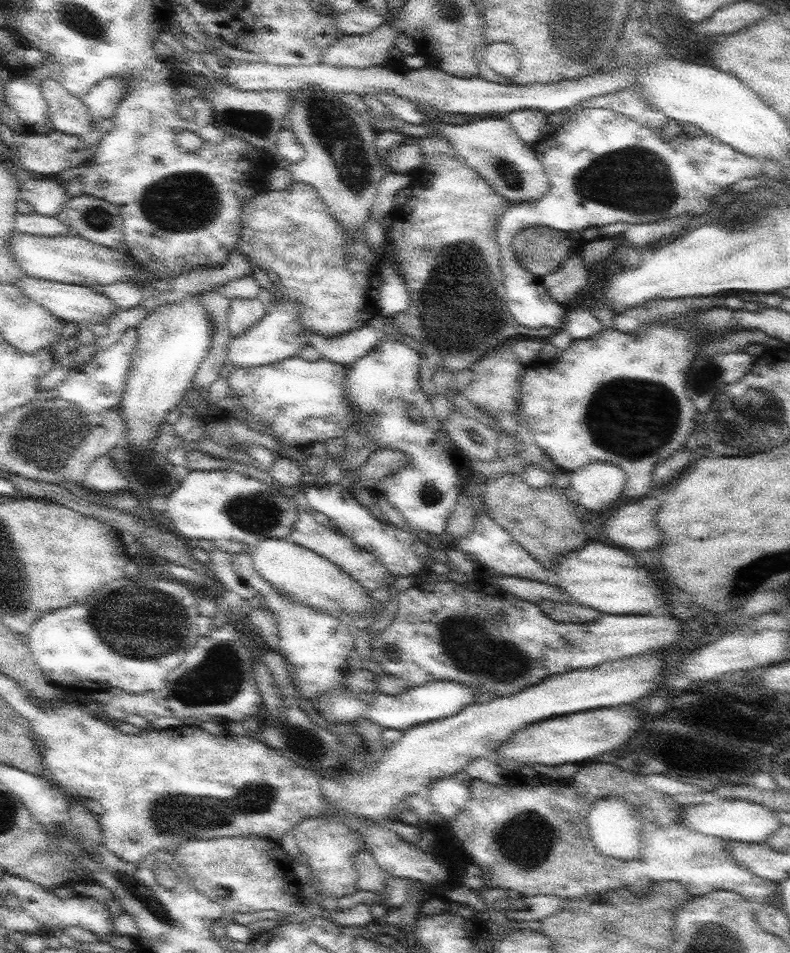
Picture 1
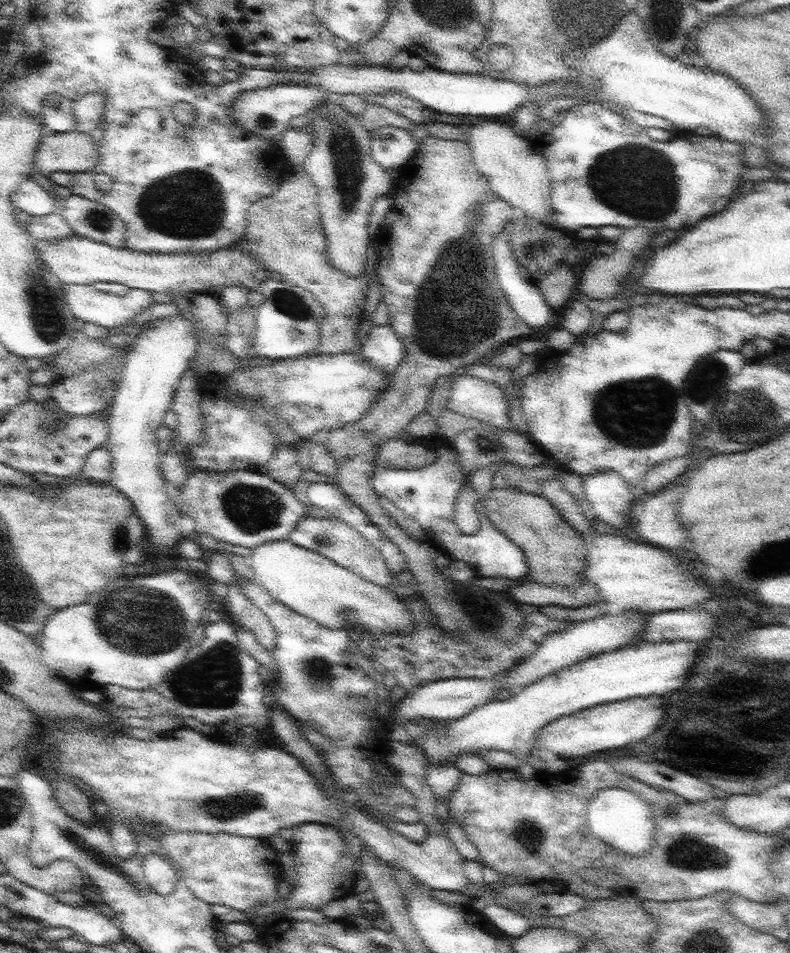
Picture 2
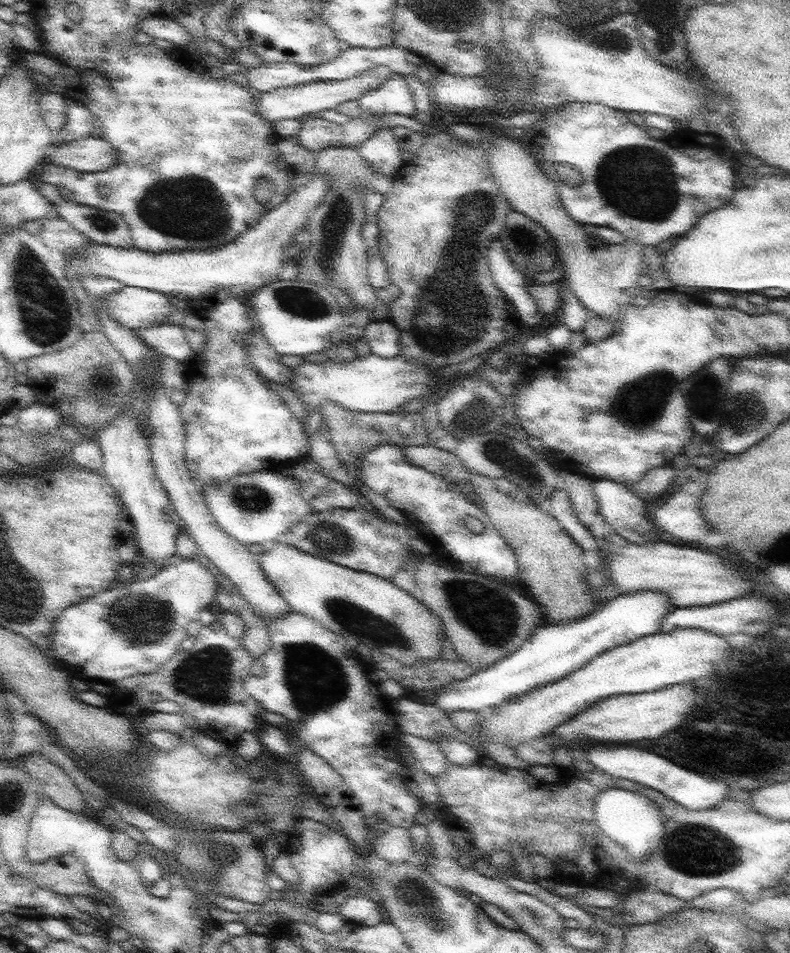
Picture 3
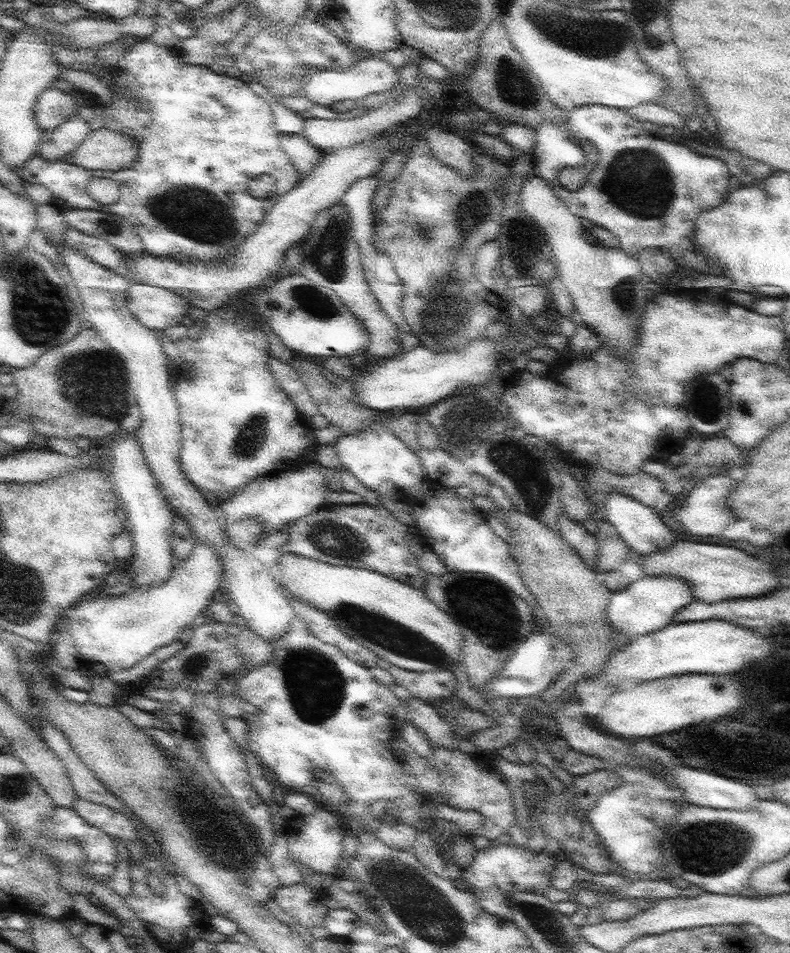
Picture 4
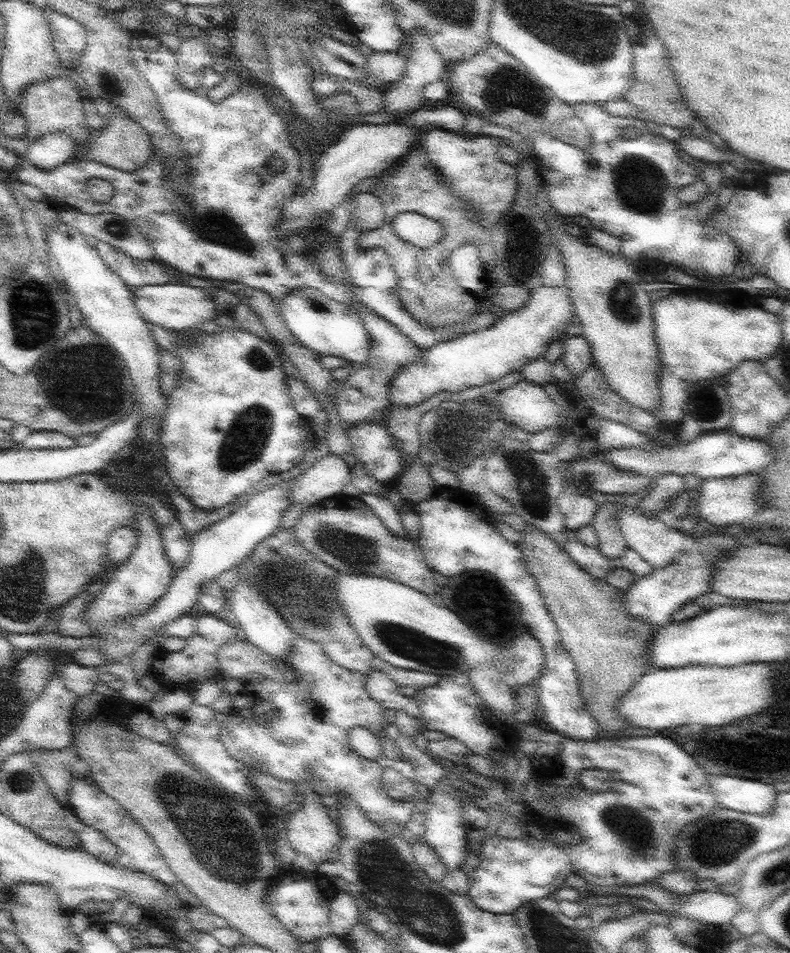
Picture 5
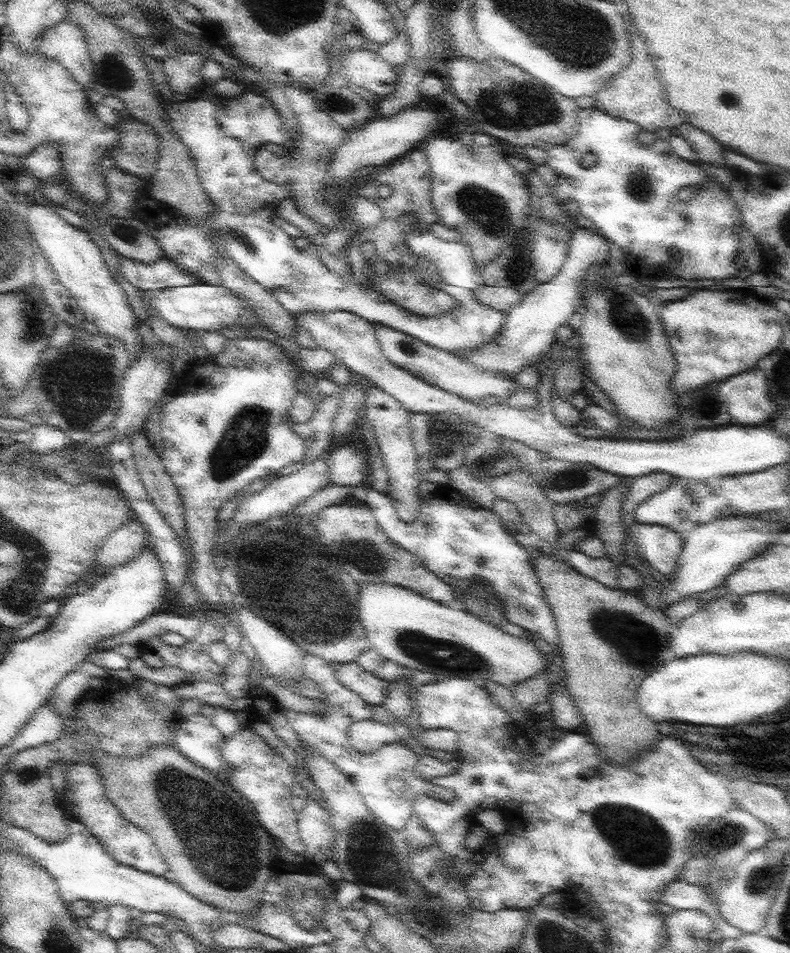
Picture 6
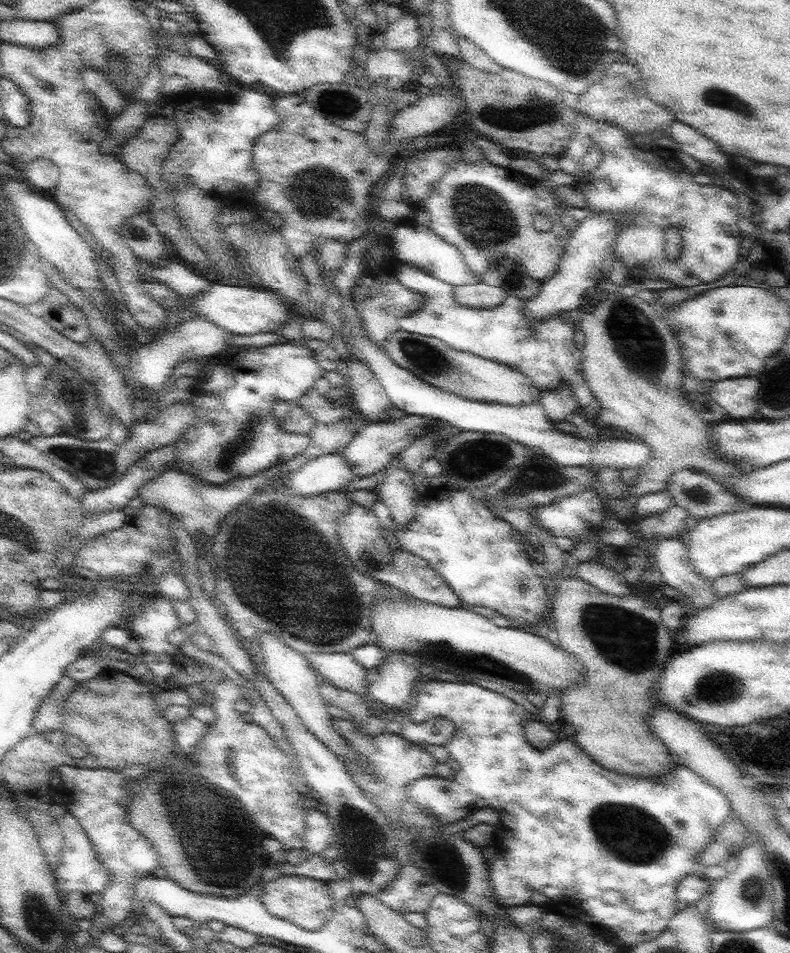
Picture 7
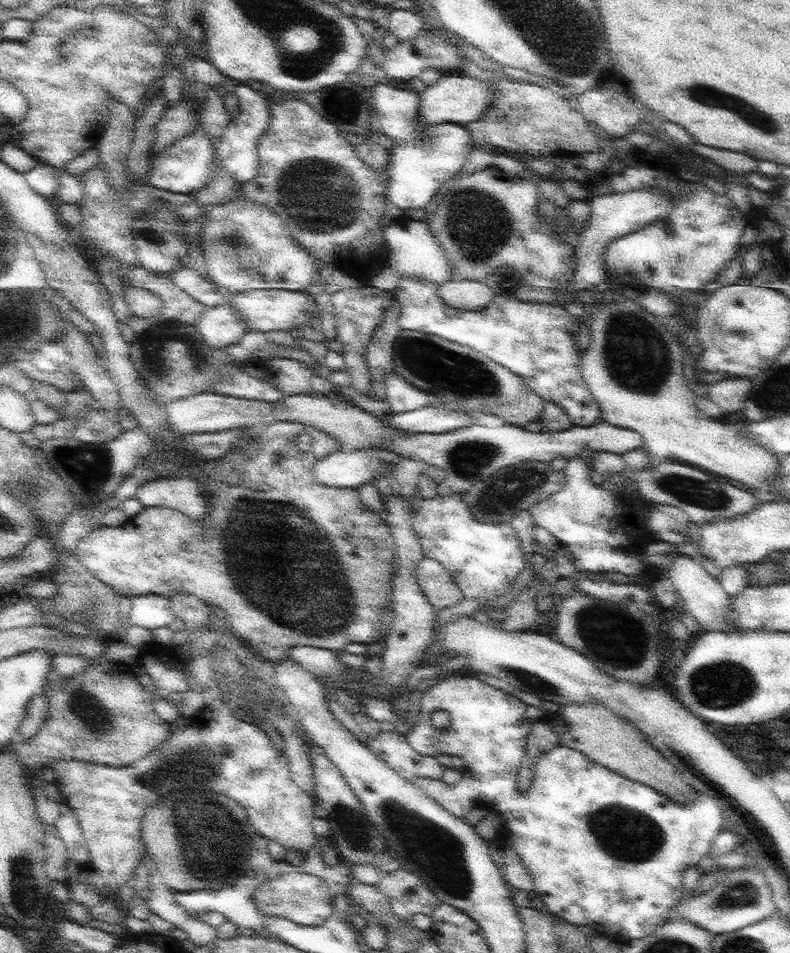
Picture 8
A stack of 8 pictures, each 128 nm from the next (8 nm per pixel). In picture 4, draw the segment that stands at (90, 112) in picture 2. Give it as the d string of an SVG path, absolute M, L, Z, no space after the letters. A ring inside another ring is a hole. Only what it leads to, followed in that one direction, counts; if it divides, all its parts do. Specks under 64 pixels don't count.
M78 110L52 133L45 134L38 156L50 162L68 159L92 132L90 123L80 116Z

